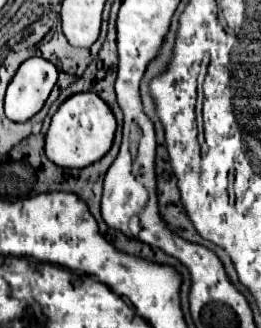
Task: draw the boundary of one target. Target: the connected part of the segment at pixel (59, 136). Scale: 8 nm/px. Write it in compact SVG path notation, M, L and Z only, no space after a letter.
M91 91L77 93L69 97L53 115L49 131L45 135L45 153L47 159L65 169L81 169L99 161L113 145L113 135L117 129L117 121L111 109L99 101L99 97Z

